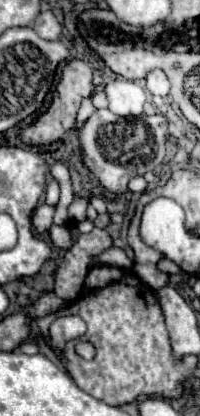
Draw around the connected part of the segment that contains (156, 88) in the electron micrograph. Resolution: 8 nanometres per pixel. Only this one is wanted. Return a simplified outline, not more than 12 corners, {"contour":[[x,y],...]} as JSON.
{"contour":[[163,70],[145,76],[151,94],[167,94],[169,80]]}

